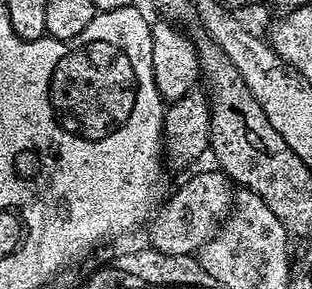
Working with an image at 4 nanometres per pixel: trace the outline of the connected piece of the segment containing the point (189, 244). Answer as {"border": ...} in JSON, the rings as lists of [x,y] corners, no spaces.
{"border":[[[199,171],[191,175],[175,192],[166,196],[157,214],[150,220],[150,246],[161,253],[195,255],[206,245],[231,214],[233,206],[233,184],[222,171]]]}

